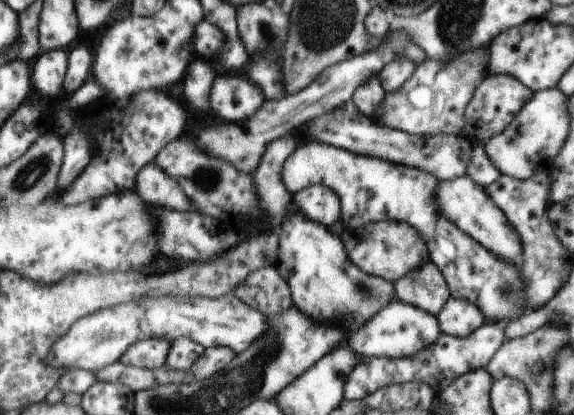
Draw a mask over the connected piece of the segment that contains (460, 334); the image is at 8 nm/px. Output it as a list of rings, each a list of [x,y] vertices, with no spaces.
[[[452,297],[446,301],[436,318],[442,333],[458,338],[466,338],[486,322],[482,311],[474,303]]]

